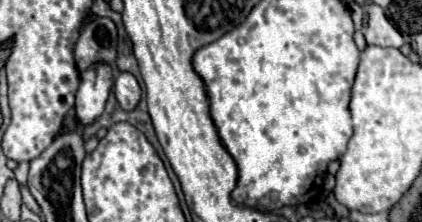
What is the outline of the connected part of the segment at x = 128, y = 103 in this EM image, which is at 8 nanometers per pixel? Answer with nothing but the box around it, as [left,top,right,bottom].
[114,73,140,111]

